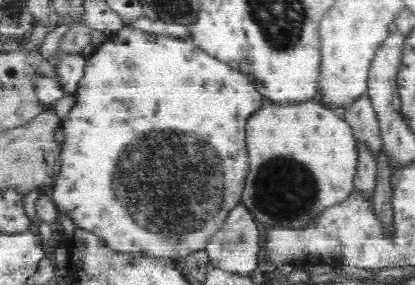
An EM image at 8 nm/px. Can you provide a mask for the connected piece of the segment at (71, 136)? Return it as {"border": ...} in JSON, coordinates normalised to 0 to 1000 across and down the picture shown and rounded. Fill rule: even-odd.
{"border":[[[299,84],[292,98],[284,98],[277,112],[270,112],[243,154],[236,154],[224,168],[224,182],[214,204],[207,207],[202,225],[200,260],[193,267],[183,312],[178,316],[178,361],[166,379],[161,407],[149,425],[149,449],[157,470],[157,491],[152,509],[145,512],[145,596],[133,649],[116,674],[125,705],[135,716],[137,737],[147,754],[161,758],[183,796],[198,800],[202,811],[222,814],[231,821],[253,867],[267,870],[272,884],[292,884],[301,895],[325,895],[330,902],[349,902],[349,909],[402,909],[431,916],[455,898],[465,884],[492,877],[496,870],[504,839],[530,804],[552,740],[583,702],[583,677],[593,646],[593,625],[602,604],[602,568],[598,547],[598,523],[593,505],[595,435],[605,418],[607,400],[622,393],[634,375],[636,337],[622,319],[617,298],[605,281],[605,270],[595,256],[586,256],[586,246],[557,235],[552,221],[508,193],[508,186],[484,172],[460,130],[451,133],[422,133],[414,126],[381,123],[330,95],[330,88]]]}

